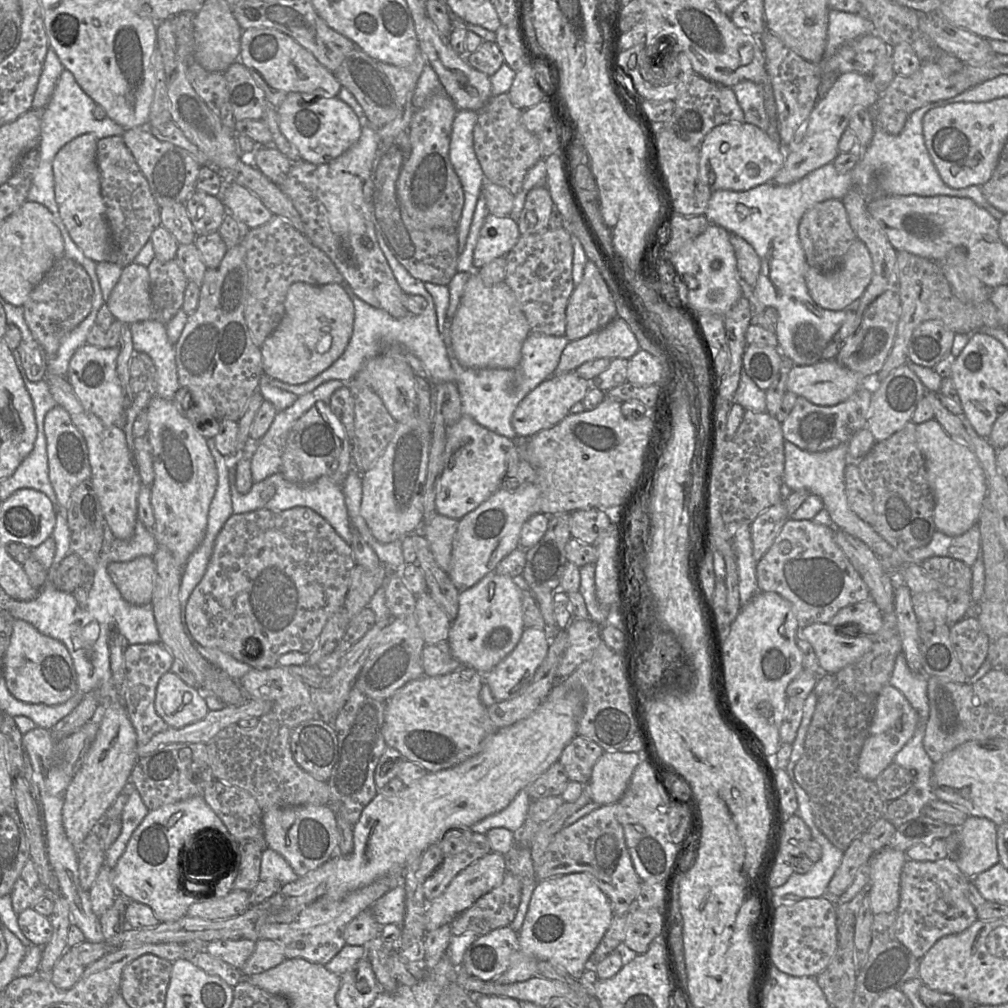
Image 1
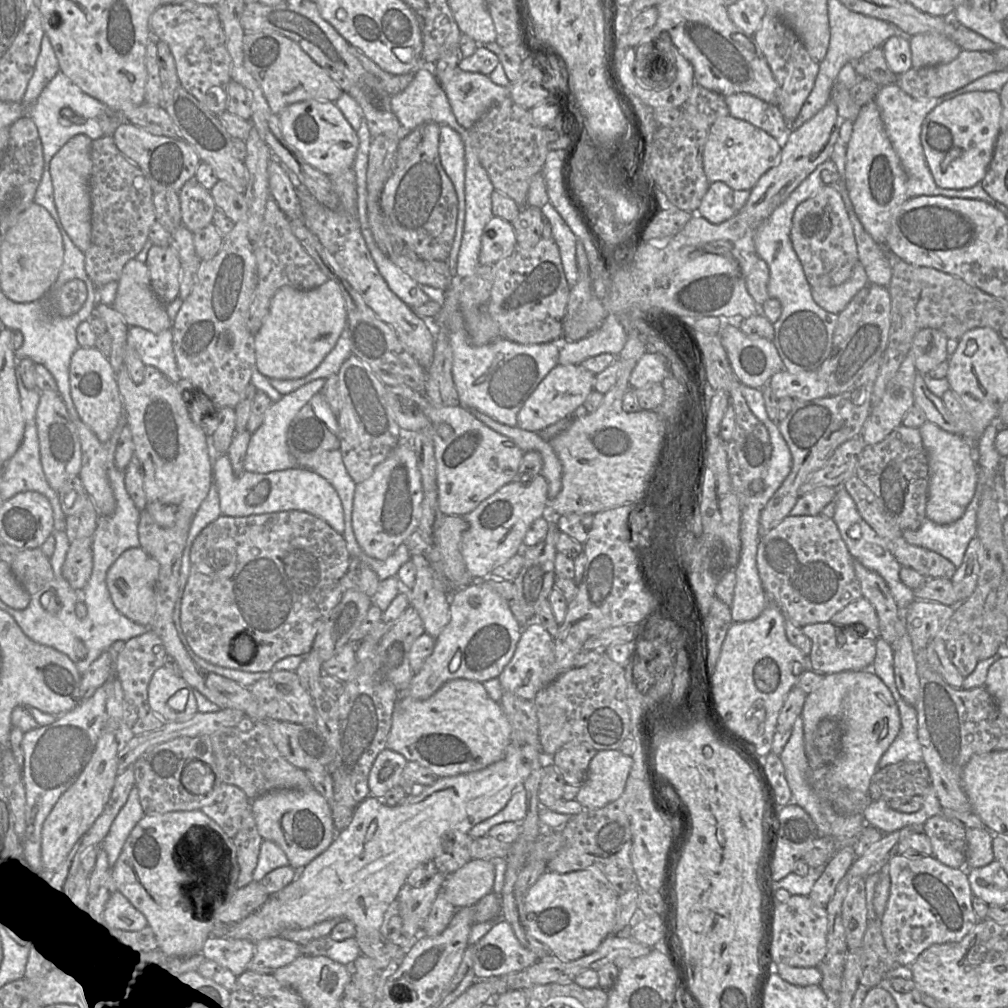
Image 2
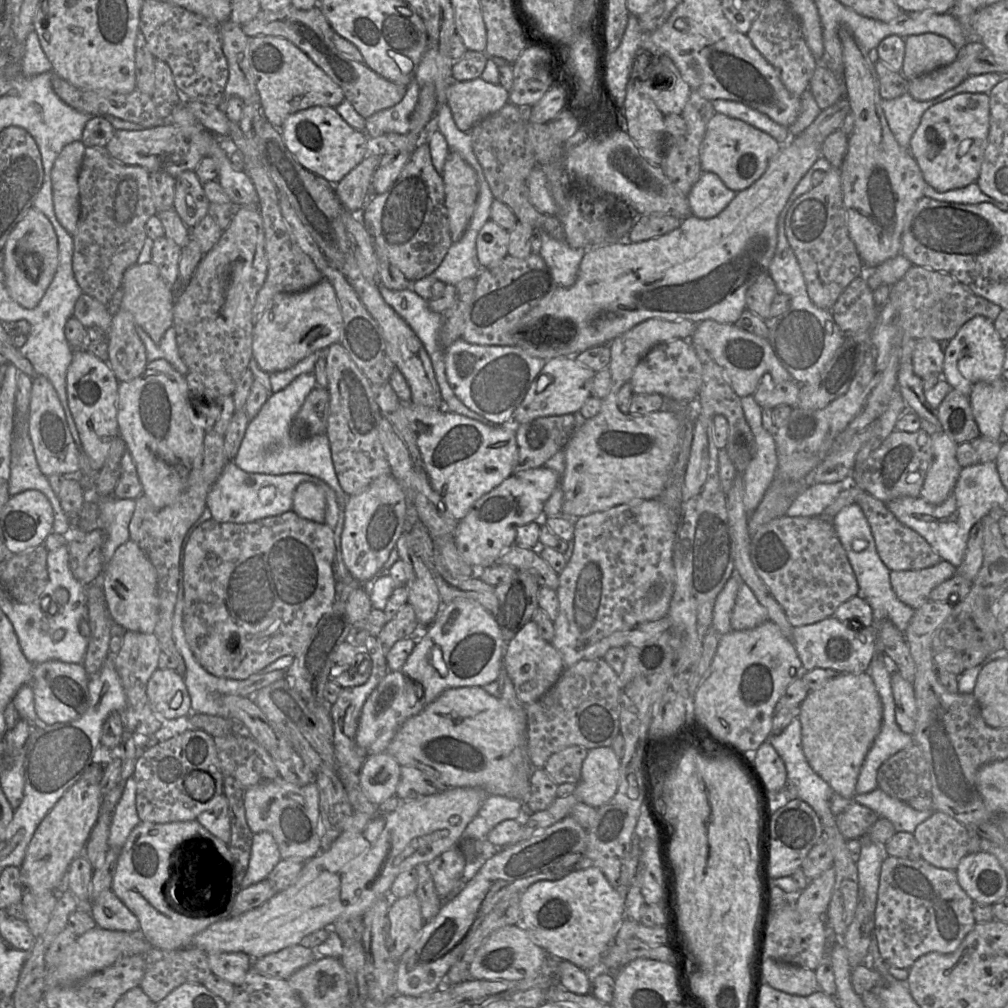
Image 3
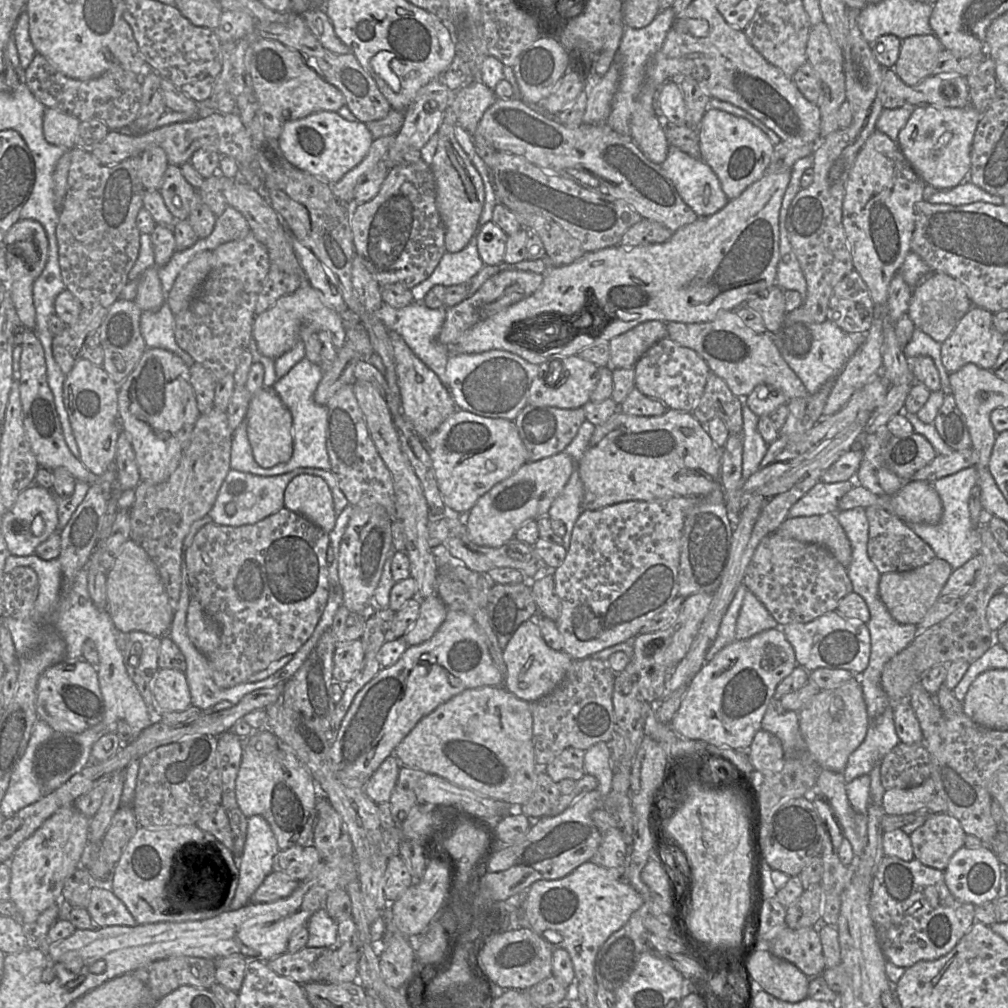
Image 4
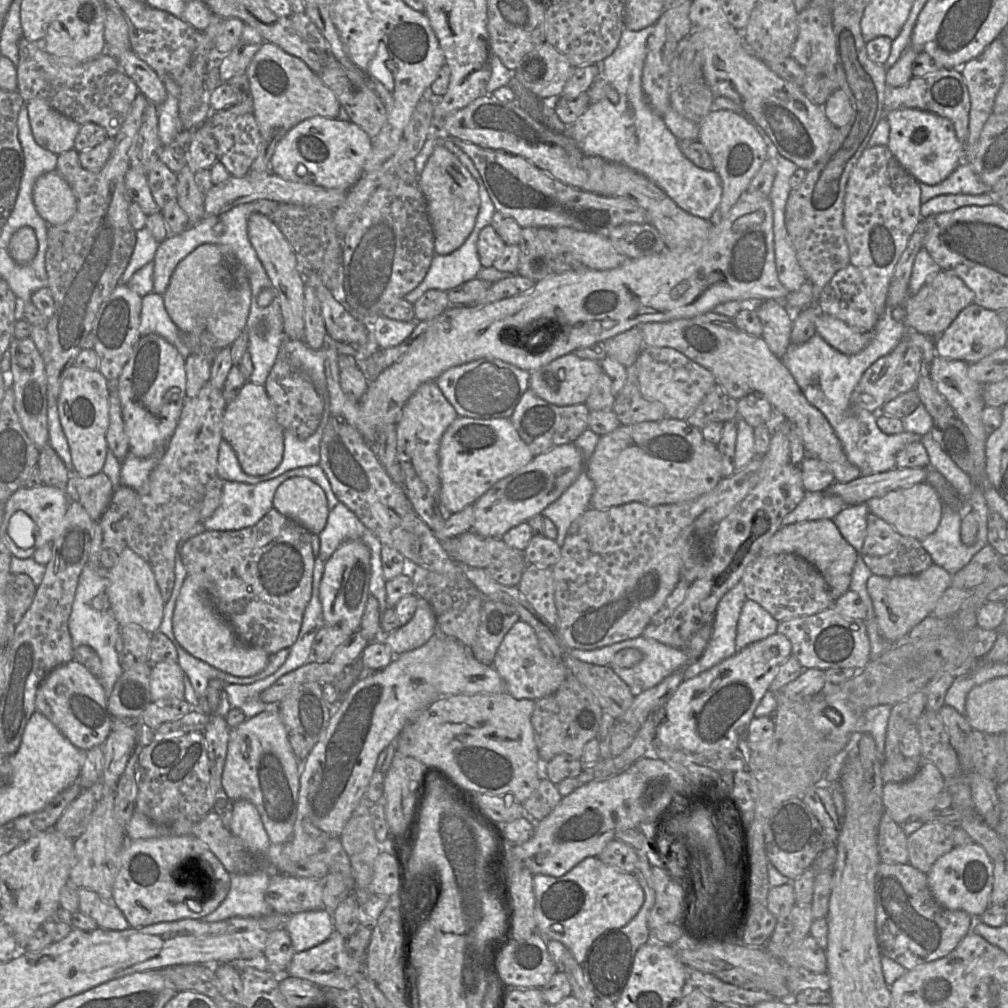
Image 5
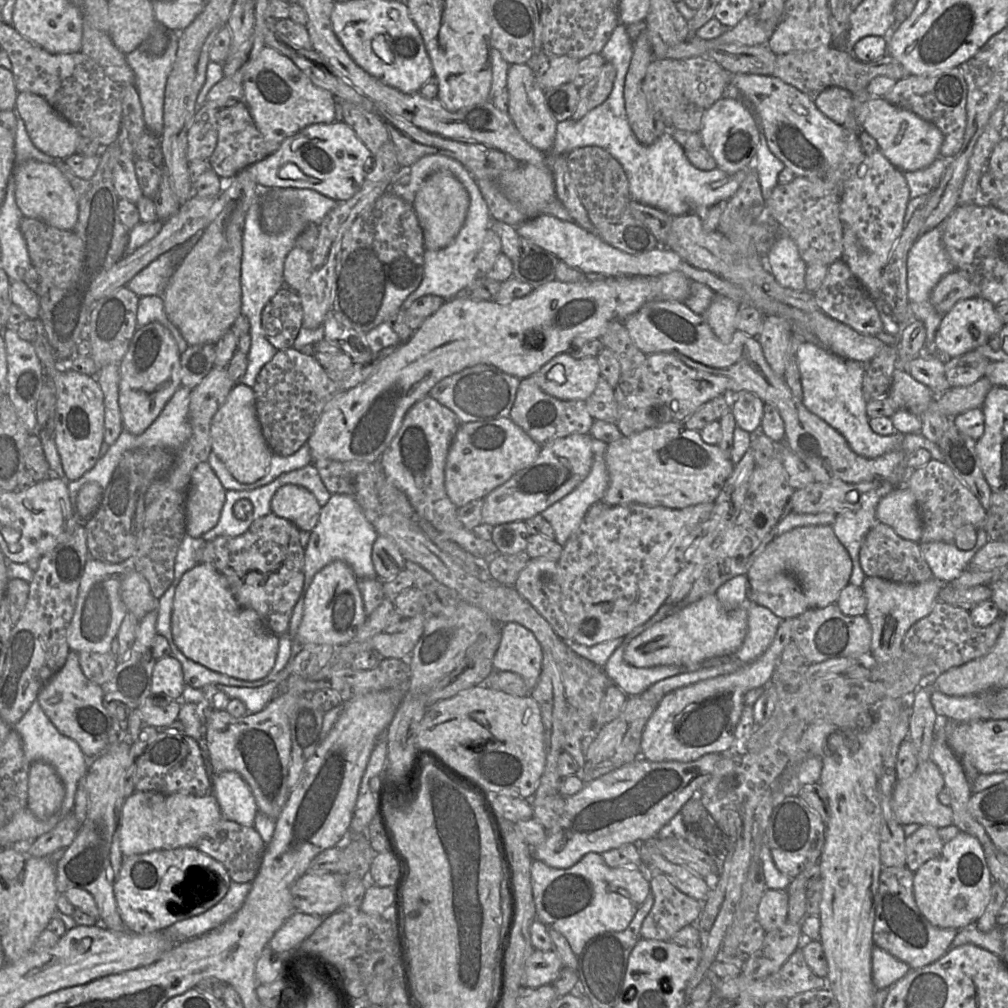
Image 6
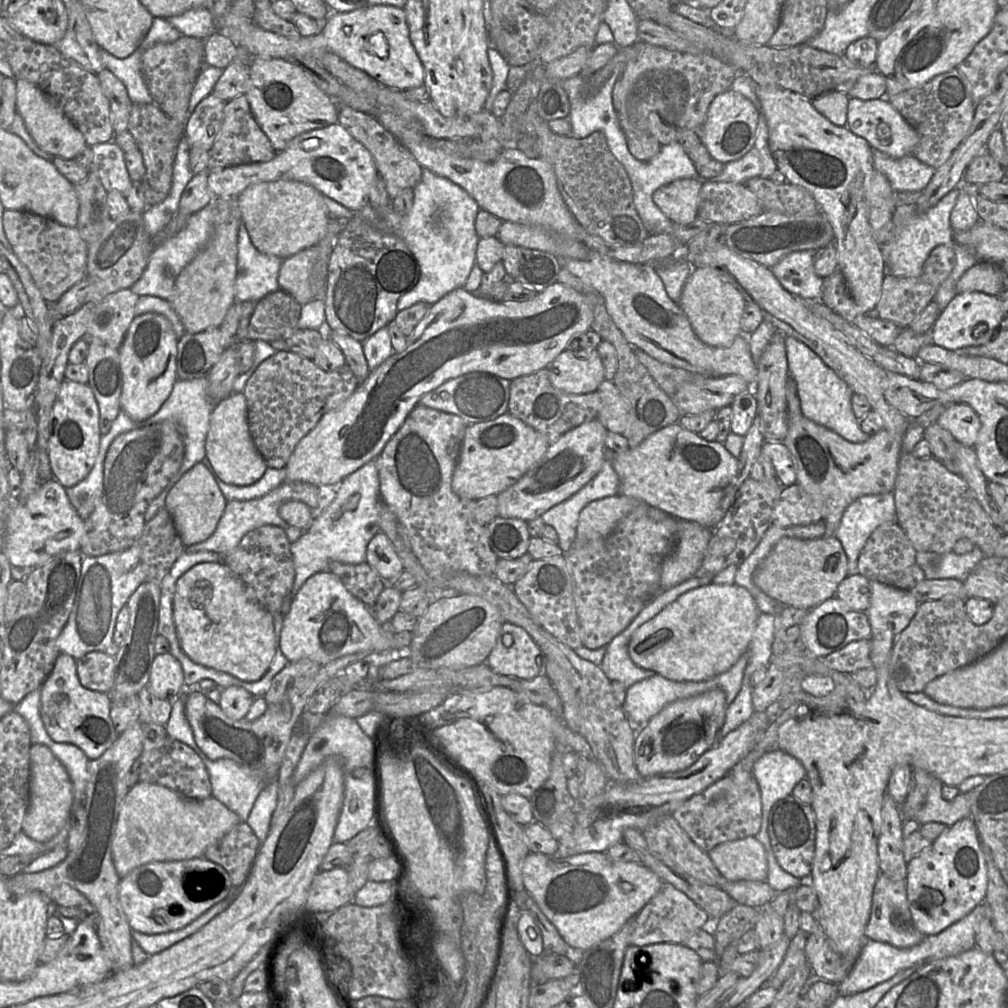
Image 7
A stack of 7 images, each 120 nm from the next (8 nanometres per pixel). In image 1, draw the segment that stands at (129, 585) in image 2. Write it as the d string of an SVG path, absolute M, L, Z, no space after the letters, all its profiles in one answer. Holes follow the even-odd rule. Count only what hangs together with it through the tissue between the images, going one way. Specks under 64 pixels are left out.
M139 556L127 562L111 562L107 569L127 602L138 606L151 604L156 576L153 557Z

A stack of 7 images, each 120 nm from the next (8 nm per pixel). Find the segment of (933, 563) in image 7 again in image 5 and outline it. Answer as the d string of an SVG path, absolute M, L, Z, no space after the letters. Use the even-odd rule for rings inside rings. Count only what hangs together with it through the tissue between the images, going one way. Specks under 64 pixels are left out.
M943 504L943 514L937 529L920 540L934 564L954 575L966 566L981 547L980 528L977 523L977 538L973 545L967 546L960 539L963 513L957 507Z

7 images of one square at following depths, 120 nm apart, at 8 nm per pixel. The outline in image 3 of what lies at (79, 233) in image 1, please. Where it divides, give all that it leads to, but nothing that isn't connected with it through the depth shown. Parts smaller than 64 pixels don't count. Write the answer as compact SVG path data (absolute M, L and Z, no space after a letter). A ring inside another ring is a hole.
M81 141L66 145L55 159L51 171L54 211L70 235L75 233L80 215L78 175L85 149Z

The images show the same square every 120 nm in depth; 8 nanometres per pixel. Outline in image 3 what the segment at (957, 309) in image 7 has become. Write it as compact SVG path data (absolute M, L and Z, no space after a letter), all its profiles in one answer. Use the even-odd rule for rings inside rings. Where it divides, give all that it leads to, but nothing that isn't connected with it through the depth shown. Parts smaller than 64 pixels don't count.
M976 316L965 323L944 350L942 378L965 396L969 396L977 382L993 382L1002 377L1005 360L1005 342L1002 341L991 320Z

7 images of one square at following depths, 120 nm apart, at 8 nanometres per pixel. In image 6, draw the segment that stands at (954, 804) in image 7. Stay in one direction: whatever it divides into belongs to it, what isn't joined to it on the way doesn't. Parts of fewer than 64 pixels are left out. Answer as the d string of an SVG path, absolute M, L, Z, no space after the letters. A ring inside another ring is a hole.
M929 760L918 763L915 771L906 779L897 780L891 797L891 807L896 821L906 824L929 825L936 828L953 825L953 811L949 805L938 800L938 793L944 787L943 776L936 764Z

